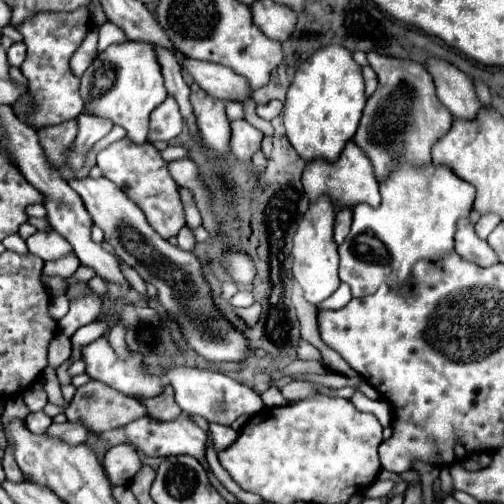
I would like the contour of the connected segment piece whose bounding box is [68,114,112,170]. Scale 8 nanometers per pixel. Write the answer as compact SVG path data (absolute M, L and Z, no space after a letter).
M80 114L78 116L78 136L72 146L68 164L78 170L82 166L84 154L90 150L90 146L96 144L100 138L104 138L110 130L112 130L112 122L108 122L104 118L92 118L88 114Z

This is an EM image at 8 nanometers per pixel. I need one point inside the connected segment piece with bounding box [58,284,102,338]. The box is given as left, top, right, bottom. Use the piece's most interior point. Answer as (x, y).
(84, 305)

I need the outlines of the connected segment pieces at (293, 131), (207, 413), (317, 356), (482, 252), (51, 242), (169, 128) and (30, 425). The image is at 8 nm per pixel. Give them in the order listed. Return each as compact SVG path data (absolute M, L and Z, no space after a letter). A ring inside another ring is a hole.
M342 46L322 48L298 68L288 88L282 110L286 136L302 160L312 162L322 158L326 162L336 162L358 128L364 104L364 78L352 54Z
M172 366L166 370L166 376L168 376L168 384L174 388L174 398L176 404L182 408L182 412L192 416L202 416L208 422L230 426L242 414L254 416L264 408L262 398L252 388L220 372L210 372L210 370L190 368L190 366Z
M300 342L298 356L304 358L304 360L318 360L318 362L322 362L322 354L320 354L320 350L314 348L310 342Z
M460 222L460 232L456 232L456 254L468 262L474 262L482 268L498 262L498 256L488 246L488 242L480 240L468 222Z
M50 230L50 232L36 232L34 236L30 236L26 240L26 244L28 244L30 254L42 258L44 262L46 260L58 260L58 258L62 258L62 256L72 252L72 246L54 230Z
M168 96L150 116L150 142L164 140L168 142L170 138L178 136L182 130L182 116L178 112L178 104L172 96Z
M32 412L32 414L28 414L28 418L26 418L26 428L30 430L30 432L34 432L34 434L44 434L46 430L48 430L48 426L52 424L52 418L50 416L46 416L44 412Z

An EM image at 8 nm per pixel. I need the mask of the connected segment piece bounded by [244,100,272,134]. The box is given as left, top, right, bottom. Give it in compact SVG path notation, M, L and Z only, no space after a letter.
M248 100L248 104L244 106L244 118L246 118L252 126L256 126L258 130L262 130L262 132L266 132L266 134L272 132L270 122L262 120L262 118L256 114L256 102L254 102L254 100Z

